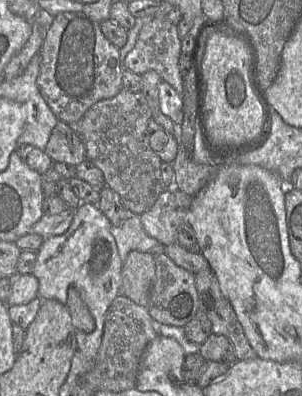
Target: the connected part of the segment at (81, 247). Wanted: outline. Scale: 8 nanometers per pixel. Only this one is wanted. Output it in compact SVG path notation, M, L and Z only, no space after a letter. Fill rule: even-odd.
M82 203L74 210L68 230L58 236L45 238L37 251L32 271L39 283L38 297L42 300L55 299L67 302L70 287L78 290L80 298L88 307L96 326L91 333L76 329L77 352L85 359L94 361L102 342L106 312L112 301L121 293L122 265L116 241L110 232L112 224L100 211L97 204Z

